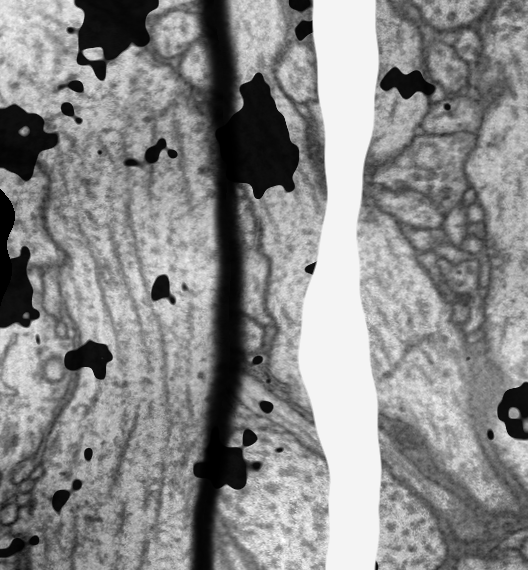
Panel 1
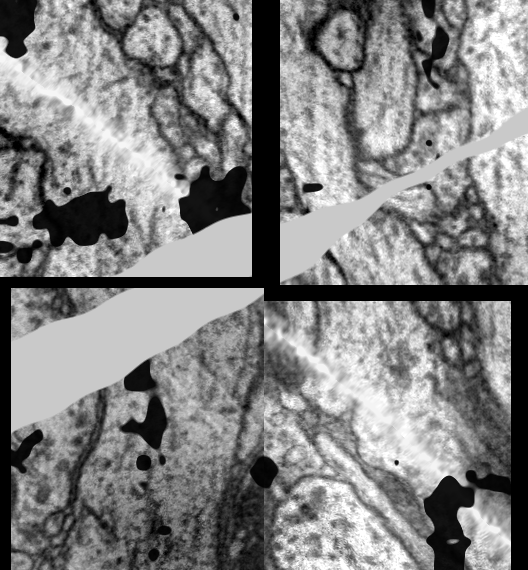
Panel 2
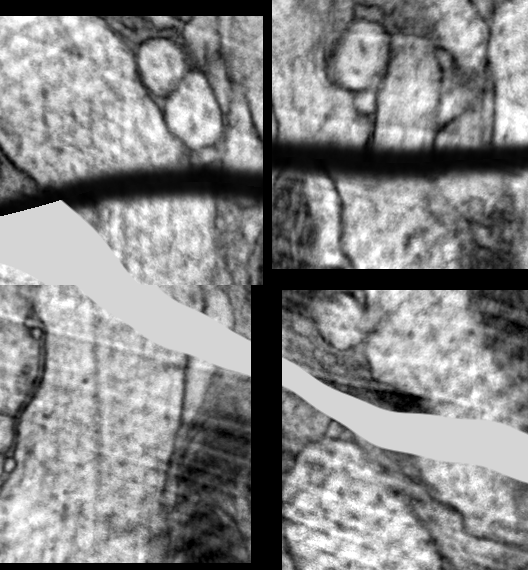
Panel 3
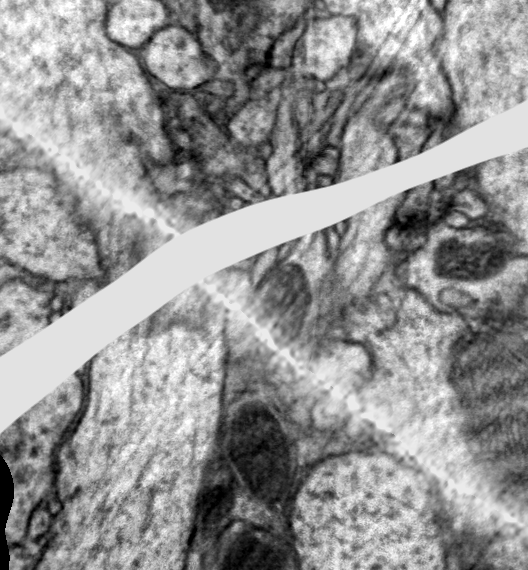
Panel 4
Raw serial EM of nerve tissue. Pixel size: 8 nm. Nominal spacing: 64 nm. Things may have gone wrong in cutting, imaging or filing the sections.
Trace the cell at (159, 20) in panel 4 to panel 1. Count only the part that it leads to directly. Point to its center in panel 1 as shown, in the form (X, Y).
(176, 33)

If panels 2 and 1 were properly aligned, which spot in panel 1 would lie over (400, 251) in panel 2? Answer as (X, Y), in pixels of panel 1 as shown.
(382, 249)

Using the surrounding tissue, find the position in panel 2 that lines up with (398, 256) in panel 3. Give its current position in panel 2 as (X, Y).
(376, 364)

